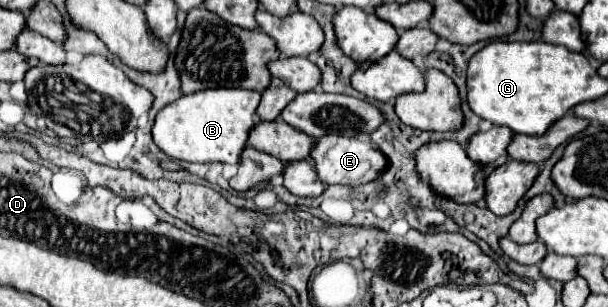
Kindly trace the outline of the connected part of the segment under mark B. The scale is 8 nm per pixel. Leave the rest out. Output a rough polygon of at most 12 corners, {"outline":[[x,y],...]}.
{"outline":[[209,88],[155,116],[175,160],[237,164],[261,94]]}

